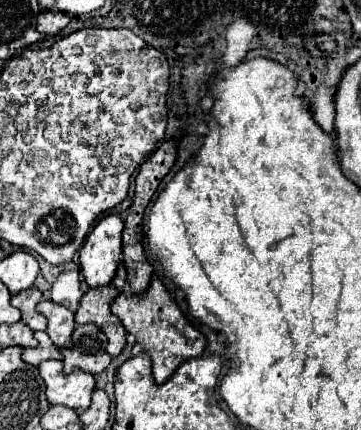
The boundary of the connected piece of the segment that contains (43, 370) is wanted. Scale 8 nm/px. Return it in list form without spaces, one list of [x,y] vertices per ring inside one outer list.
[[[42,361],[38,369],[46,383],[50,405],[66,405],[78,413],[90,407],[94,391],[94,377],[90,373],[74,369],[66,375],[62,371],[62,361]]]

